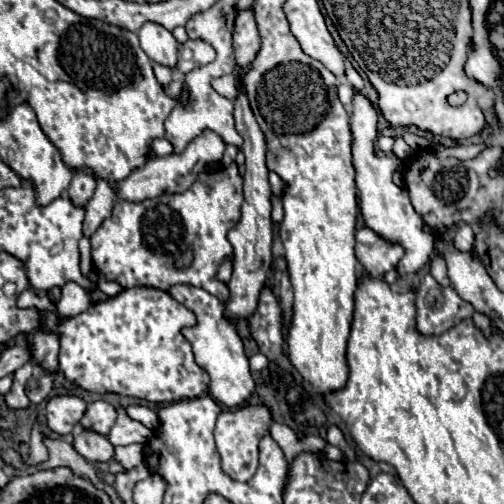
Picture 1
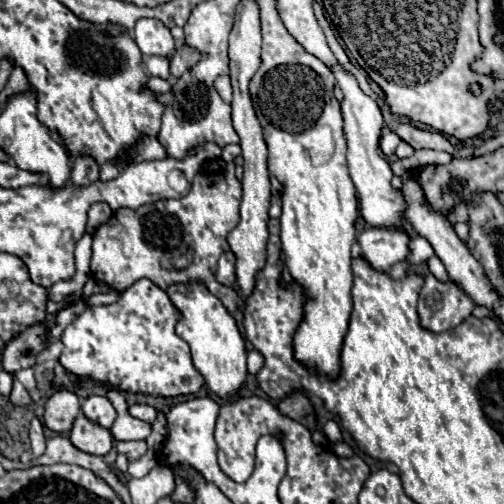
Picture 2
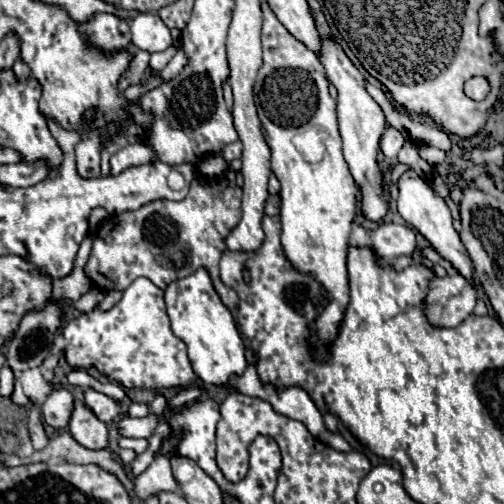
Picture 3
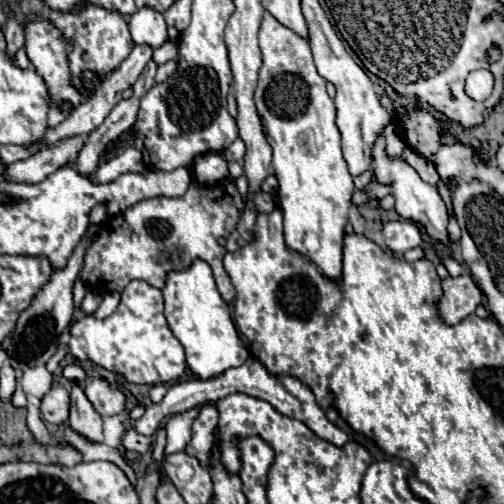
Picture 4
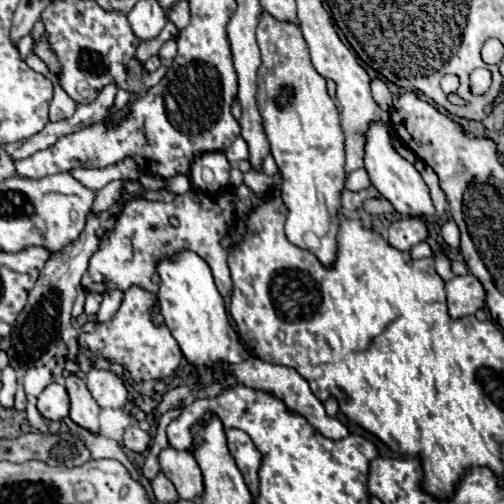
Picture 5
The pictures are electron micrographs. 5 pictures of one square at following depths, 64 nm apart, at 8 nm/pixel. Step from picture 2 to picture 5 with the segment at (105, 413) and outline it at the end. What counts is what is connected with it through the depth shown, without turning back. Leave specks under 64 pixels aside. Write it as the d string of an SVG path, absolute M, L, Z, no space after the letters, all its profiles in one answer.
M92 368L86 374L86 384L98 406L108 406L108 408L122 408L124 400L128 396L126 384L122 378L110 370L98 370Z

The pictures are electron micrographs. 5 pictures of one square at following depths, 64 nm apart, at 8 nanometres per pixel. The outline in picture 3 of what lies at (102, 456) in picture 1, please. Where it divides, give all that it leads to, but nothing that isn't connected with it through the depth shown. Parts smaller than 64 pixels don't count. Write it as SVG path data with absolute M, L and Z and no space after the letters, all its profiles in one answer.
M76 396L74 398L74 410L68 424L70 434L84 444L86 448L106 448L108 446L108 428L104 422L100 422L92 410Z

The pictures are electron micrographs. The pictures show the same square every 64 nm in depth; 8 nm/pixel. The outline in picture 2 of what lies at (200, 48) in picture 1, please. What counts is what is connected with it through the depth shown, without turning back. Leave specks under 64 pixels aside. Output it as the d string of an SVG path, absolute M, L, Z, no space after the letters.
M186 44L180 46L170 60L170 76L182 76L188 68L192 68L192 64L196 64L196 60L200 60L200 54L194 48Z

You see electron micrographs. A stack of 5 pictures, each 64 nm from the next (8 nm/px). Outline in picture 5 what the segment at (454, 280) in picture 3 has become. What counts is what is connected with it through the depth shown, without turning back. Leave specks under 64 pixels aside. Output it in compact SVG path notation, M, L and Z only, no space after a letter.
M472 274L454 276L450 282L446 282L446 296L448 312L452 318L474 314L486 304L486 290L480 284L480 280Z

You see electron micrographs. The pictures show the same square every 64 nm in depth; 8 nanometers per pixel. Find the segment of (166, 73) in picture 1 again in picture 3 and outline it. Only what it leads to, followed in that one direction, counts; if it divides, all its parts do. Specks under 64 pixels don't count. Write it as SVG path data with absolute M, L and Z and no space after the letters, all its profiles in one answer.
M170 46L170 48L162 50L162 52L154 52L152 58L150 58L150 68L154 68L154 70L160 72L160 68L164 68L172 60L174 54L176 54L176 46Z

